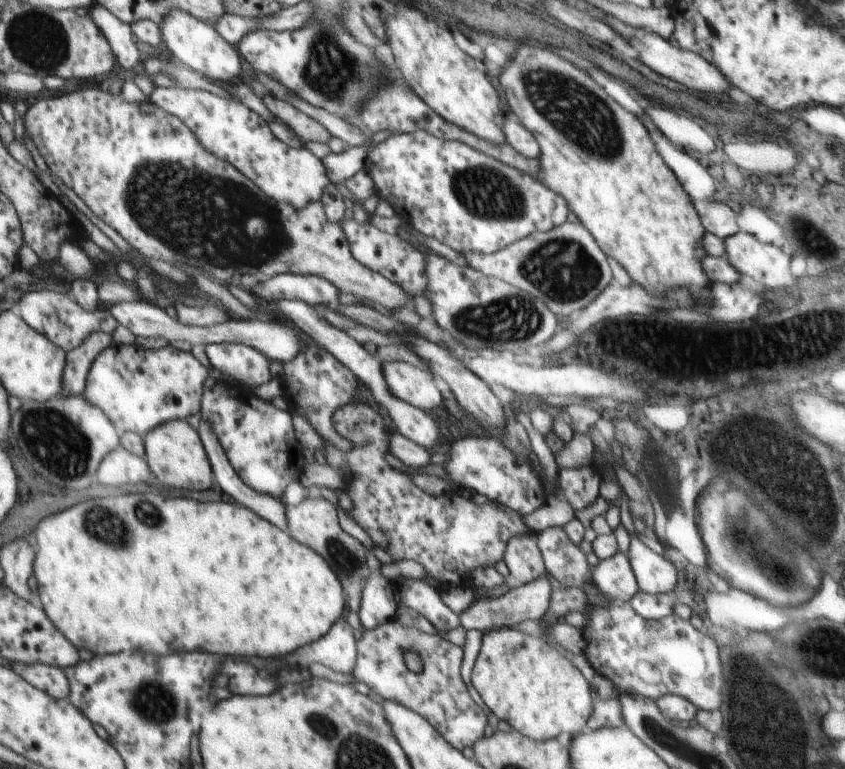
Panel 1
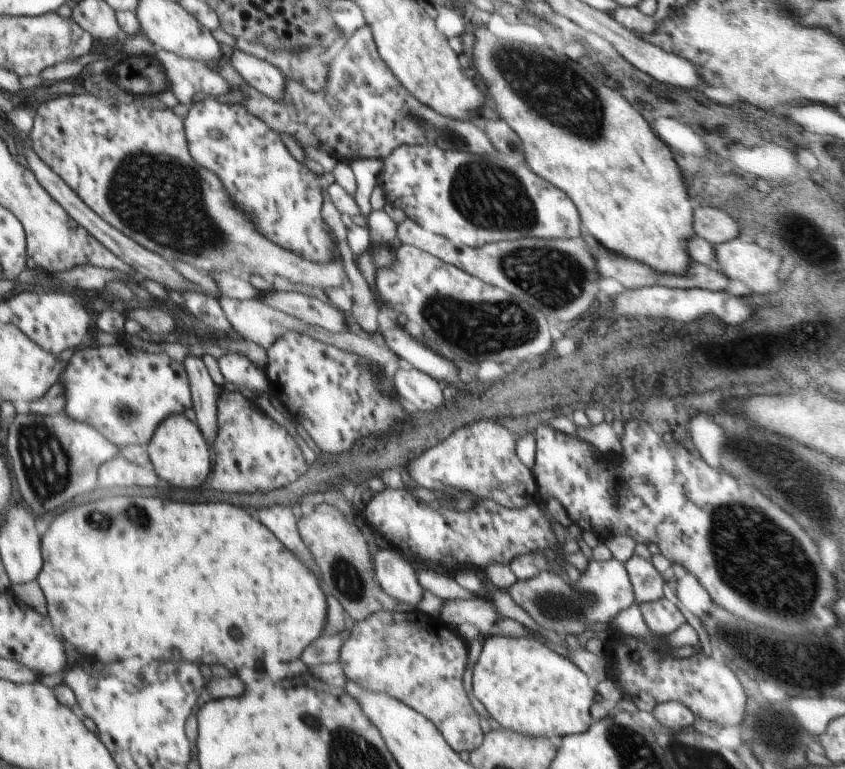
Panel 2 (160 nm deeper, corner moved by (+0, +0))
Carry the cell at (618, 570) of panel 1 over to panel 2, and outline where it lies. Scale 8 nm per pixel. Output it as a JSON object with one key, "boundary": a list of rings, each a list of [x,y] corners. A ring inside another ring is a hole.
{"boundary":[[[612,558],[607,561],[589,559],[586,572],[582,572],[577,582],[564,582],[557,573],[540,571],[532,579],[517,581],[506,592],[512,600],[526,611],[528,616],[548,632],[558,634],[565,639],[568,634],[580,636],[590,634],[590,624],[604,622],[609,625],[610,620],[620,612],[635,604],[632,582],[628,577],[626,567]]]}

